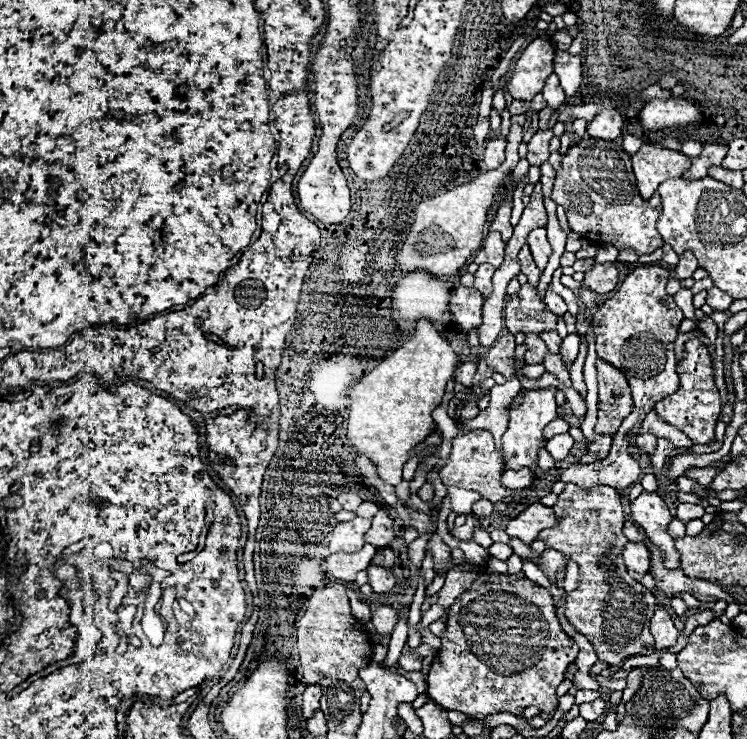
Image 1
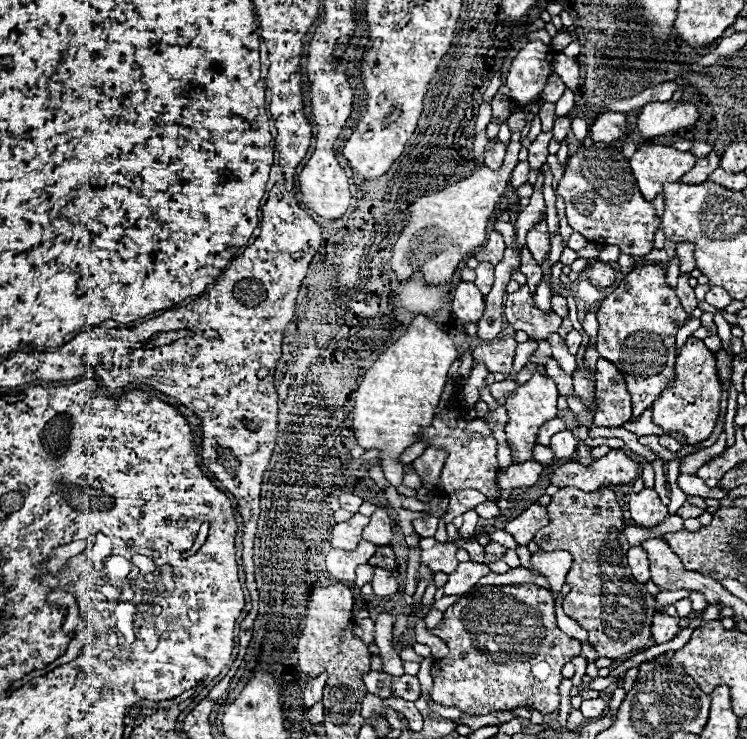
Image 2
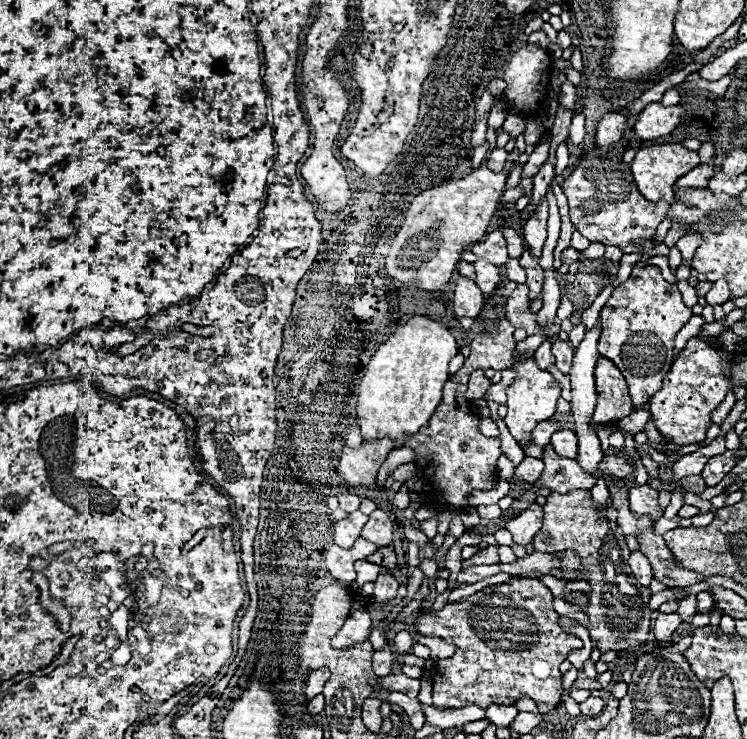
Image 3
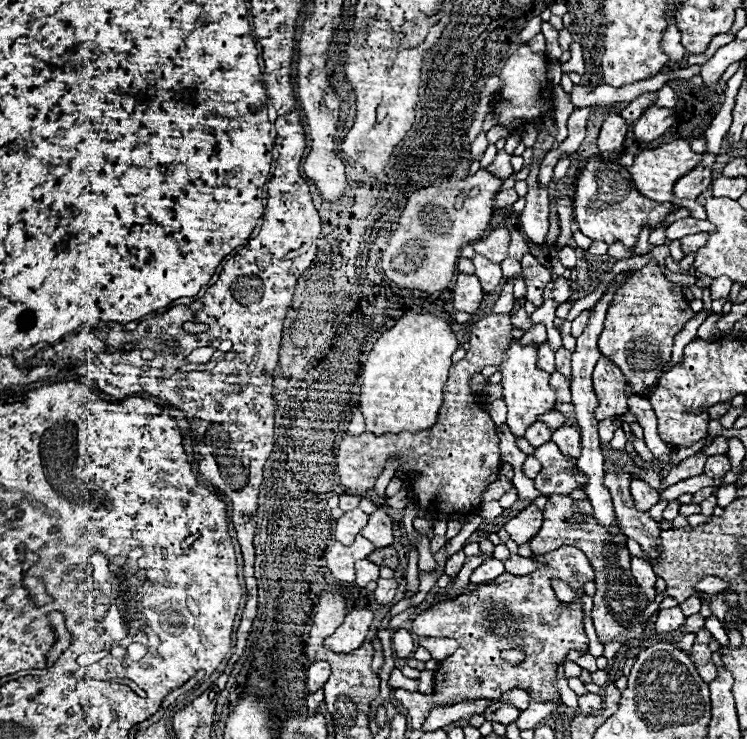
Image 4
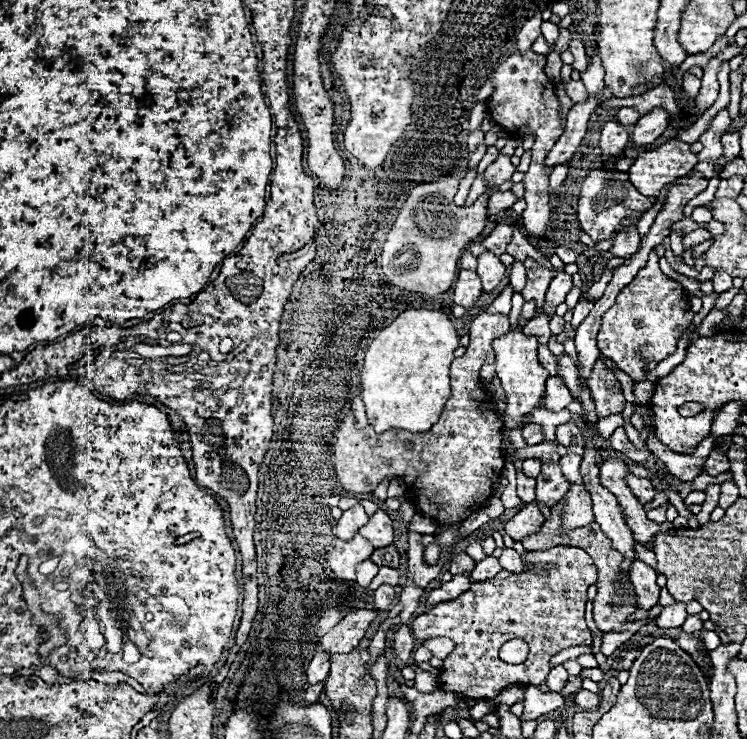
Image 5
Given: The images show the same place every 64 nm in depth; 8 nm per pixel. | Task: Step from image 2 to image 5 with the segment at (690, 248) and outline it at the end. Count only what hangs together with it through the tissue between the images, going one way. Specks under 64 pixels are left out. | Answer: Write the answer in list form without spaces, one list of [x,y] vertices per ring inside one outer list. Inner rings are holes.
[[[698,228],[698,230],[690,232],[690,234],[686,234],[682,242],[684,242],[684,248],[694,248],[694,246],[706,242],[708,238],[712,238],[712,234],[708,230],[704,230],[704,228]]]

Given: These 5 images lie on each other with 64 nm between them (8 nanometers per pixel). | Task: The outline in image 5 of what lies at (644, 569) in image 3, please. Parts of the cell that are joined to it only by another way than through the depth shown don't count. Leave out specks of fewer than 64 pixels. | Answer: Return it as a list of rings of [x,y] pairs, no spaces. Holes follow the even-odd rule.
[[[634,560],[632,566],[630,566],[630,580],[632,580],[632,586],[636,590],[638,608],[650,610],[652,606],[658,604],[660,588],[656,584],[656,572],[654,572],[654,568],[644,564],[642,560]]]

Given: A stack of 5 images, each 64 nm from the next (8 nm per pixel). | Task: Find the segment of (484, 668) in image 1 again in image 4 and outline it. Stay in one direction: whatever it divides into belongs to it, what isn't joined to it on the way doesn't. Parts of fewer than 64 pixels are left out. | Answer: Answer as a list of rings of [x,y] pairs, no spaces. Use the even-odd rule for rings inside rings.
[[[560,546],[558,550],[538,556],[538,560],[538,570],[528,576],[502,574],[492,584],[434,604],[414,618],[414,634],[422,638],[452,638],[460,644],[460,648],[448,656],[448,660],[438,662],[434,670],[434,702],[438,706],[452,706],[466,700],[498,702],[512,688],[526,690],[536,702],[560,700],[560,692],[554,686],[556,670],[570,650],[586,650],[588,638],[582,626],[580,604],[562,608],[550,580],[558,578],[582,592],[582,584],[594,580],[594,570],[588,558],[574,546]],[[508,648],[522,648],[524,660],[520,664],[506,662],[500,654]]]

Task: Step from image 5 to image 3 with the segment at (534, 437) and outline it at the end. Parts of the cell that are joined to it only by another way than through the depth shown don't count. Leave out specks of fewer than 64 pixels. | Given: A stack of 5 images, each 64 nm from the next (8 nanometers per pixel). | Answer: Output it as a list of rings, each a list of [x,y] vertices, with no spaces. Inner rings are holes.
[[[546,420],[546,422],[540,422],[536,428],[534,428],[534,434],[532,434],[532,442],[538,444],[538,446],[548,446],[550,444],[550,436],[554,432],[562,430],[562,424],[558,420]]]

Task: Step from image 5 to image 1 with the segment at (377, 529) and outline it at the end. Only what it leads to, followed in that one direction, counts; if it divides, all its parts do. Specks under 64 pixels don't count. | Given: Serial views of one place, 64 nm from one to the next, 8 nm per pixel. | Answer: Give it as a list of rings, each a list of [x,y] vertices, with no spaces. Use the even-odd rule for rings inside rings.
[[[378,512],[372,520],[372,528],[366,532],[366,542],[382,548],[382,546],[388,546],[392,540],[394,540],[392,520],[388,518],[386,512]]]

